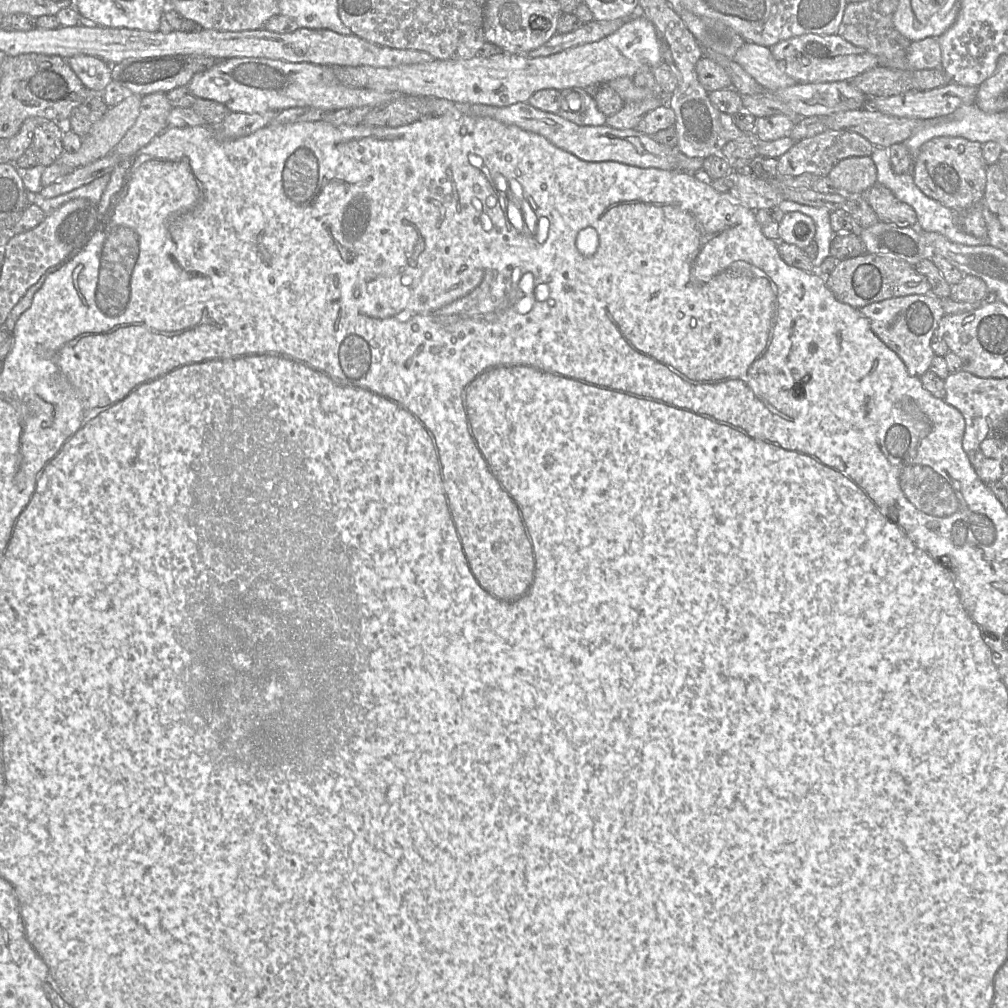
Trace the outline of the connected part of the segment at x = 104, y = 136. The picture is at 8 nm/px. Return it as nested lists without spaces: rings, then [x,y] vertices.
[[[128,93],[120,103],[109,107],[82,138],[80,149],[75,153],[64,151],[55,163],[79,168],[111,153],[137,120],[142,97]]]

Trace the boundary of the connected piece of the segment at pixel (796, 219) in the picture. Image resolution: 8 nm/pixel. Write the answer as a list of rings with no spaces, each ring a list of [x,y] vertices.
[[[787,212],[779,222],[780,241],[794,244],[804,249],[815,237],[816,226],[813,219],[801,212]]]

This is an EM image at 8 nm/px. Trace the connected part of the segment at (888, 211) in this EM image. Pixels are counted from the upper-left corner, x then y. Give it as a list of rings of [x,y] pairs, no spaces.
[[[876,183],[865,192],[864,196],[879,221],[895,224],[898,227],[917,227],[914,209],[897,199],[885,186]]]

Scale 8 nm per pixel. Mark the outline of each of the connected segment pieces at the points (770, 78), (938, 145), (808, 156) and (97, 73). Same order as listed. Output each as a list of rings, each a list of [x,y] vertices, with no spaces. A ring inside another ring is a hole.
[[[745,42],[733,60],[769,93],[796,84],[781,68],[769,47]]]
[[[940,136],[924,143],[913,167],[914,184],[928,197],[954,212],[966,209],[984,196],[986,167],[982,145],[962,137]]]
[[[826,130],[813,137],[796,142],[791,149],[778,158],[778,177],[799,176],[811,173],[825,177],[841,160],[849,157],[871,156],[874,145],[863,136],[843,130]]]
[[[76,55],[68,58],[67,62],[91,93],[102,94],[106,86],[112,81],[112,65],[97,57]]]

